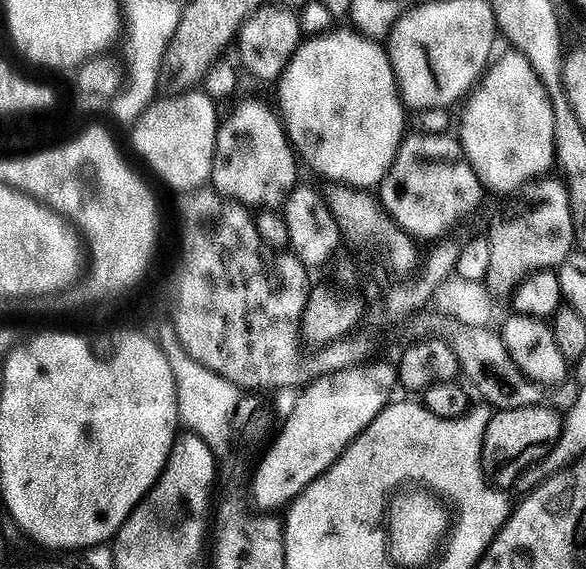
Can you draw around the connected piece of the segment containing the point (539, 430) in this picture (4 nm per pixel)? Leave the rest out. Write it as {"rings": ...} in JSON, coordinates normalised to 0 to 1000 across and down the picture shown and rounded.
{"rings":[[[930,714],[852,721],[836,733],[834,750],[824,773],[821,826],[829,842],[857,865],[874,863],[882,838],[908,822],[937,798],[937,784],[957,777],[959,733]]]}

